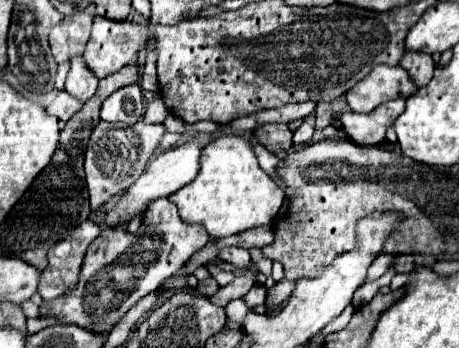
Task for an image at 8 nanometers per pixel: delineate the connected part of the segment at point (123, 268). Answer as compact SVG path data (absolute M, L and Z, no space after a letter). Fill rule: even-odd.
M158 199L144 213L144 221L136 233L124 233L122 229L110 231L96 243L96 251L88 251L78 285L62 297L48 301L52 317L68 325L76 323L88 327L90 331L110 331L140 297L158 289L166 277L174 275L198 249L202 249L208 237L204 225L188 225L182 221L170 199Z

